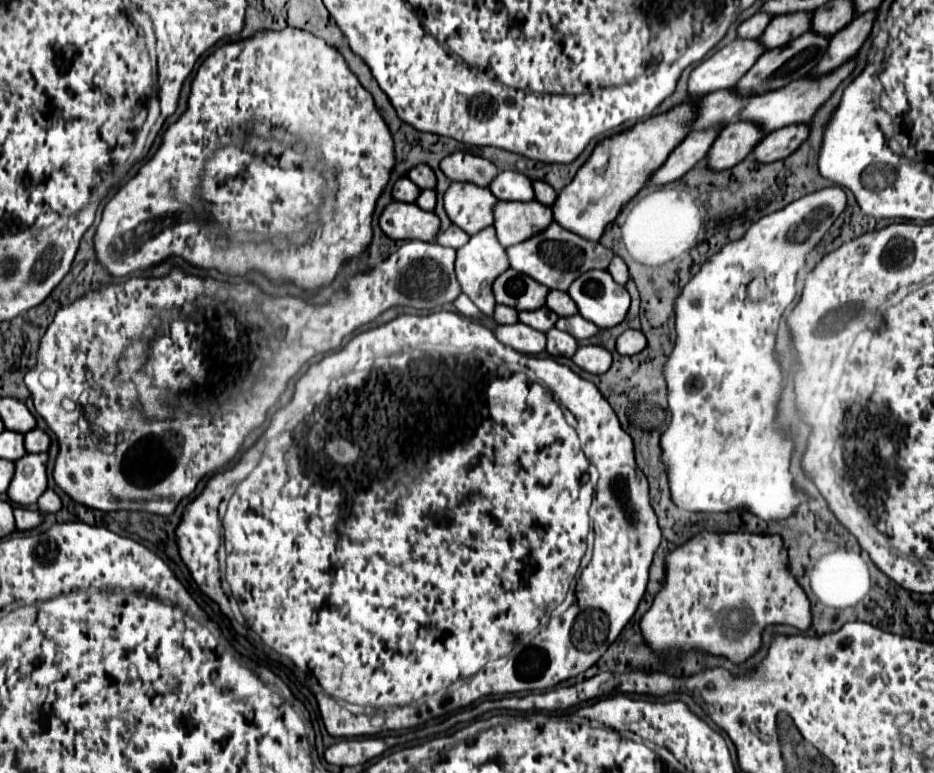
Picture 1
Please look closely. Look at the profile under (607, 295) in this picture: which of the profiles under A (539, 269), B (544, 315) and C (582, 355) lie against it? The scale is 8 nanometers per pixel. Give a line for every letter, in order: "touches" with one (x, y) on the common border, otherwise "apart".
A: touches (583, 273)
B: apart
C: apart

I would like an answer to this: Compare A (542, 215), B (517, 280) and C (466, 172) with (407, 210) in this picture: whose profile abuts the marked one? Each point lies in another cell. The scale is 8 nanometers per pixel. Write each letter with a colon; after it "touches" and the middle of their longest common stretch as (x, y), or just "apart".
A: apart
B: apart
C: apart

